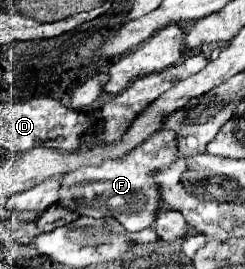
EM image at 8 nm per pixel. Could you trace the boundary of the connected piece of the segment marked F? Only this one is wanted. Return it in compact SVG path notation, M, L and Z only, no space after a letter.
M172 131L158 133L158 137L152 137L150 141L136 147L126 159L122 161L104 161L102 165L82 167L72 173L62 175L62 201L60 205L70 207L78 213L92 213L94 217L116 217L126 231L142 231L146 229L154 219L156 213L162 209L162 197L160 197L160 185L152 179L154 173L160 169L172 165L178 159L178 137Z

